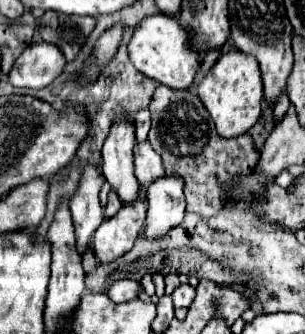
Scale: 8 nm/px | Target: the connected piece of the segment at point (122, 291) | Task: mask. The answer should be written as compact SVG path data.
M124 278L124 280L116 280L116 282L110 284L110 288L106 290L108 298L110 298L112 302L116 302L116 304L134 300L134 298L138 298L140 292L142 292L140 282L138 282L138 280L128 280L128 278Z

